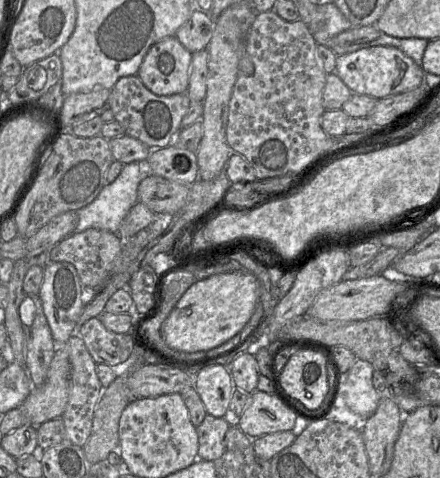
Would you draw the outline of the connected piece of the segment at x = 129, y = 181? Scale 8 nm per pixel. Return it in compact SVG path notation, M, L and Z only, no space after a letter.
M132 162L123 164L118 177L110 184L105 185L98 196L87 206L76 211L78 223L75 232L88 229L100 229L118 233L119 226L131 208L138 202L138 186L148 175L146 162Z

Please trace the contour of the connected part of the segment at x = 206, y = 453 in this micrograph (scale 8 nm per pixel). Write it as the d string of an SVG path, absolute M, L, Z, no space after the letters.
M207 414L196 427L198 435L198 459L220 461L226 452L225 436L230 425L224 417Z

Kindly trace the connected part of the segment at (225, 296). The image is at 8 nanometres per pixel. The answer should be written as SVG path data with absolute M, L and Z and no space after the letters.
M223 273L212 275L191 285L176 303L162 324L163 342L171 349L186 353L180 357L212 354L207 352L241 335L240 331L250 320L258 301L258 282L254 276L242 273Z

